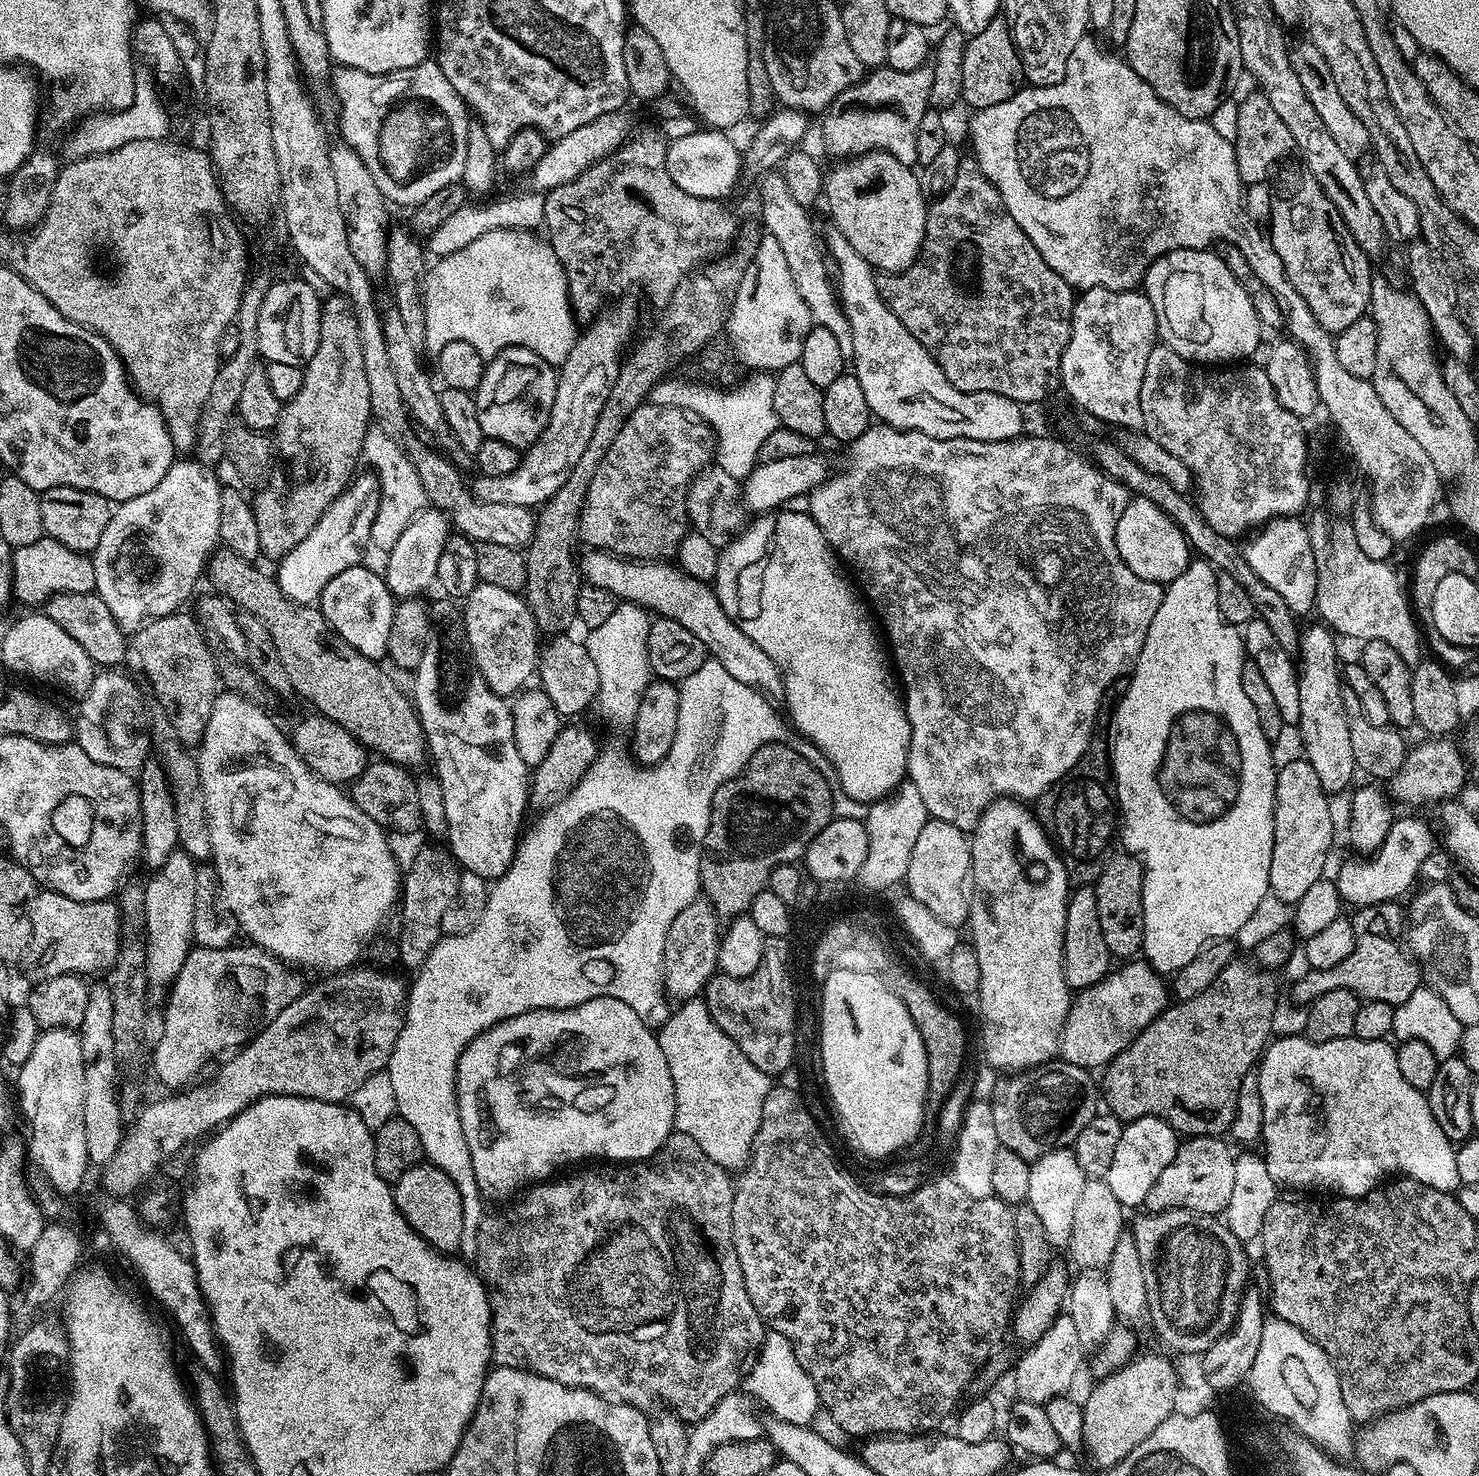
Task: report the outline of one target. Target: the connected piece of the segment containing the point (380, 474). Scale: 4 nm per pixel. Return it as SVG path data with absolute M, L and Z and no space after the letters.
M379 426L369 427L364 439L363 463L373 468L374 479L378 485L380 497L378 510L372 523L371 547L387 550L402 538L402 530L410 526L410 522L428 504L426 490L422 490L422 481L418 478L418 470L414 470L414 462L410 462L407 452L401 448L395 436L387 436Z

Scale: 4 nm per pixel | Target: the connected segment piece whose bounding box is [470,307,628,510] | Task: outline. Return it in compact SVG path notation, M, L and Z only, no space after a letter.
M611 308L601 311L600 315L577 335L566 362L559 365L554 406L550 410L548 425L539 441L521 455L519 466L510 474L480 476L477 484L473 483L470 488L475 499L482 502L502 502L502 506L526 506L536 510L555 494L558 486L562 486L562 482L566 482L574 462L582 458L582 450L586 450L586 445L590 442L590 434L594 434L594 422L598 422L598 414L602 414L602 406L606 398L610 398L610 390L618 378L621 363L626 356L624 347L628 344L628 316L616 308Z

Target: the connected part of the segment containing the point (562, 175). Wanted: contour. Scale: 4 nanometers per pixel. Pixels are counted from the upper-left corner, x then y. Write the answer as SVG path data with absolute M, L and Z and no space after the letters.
M621 111L607 112L586 122L586 126L578 126L569 136L553 139L527 177L527 180L529 179L527 187L531 191L547 194L553 188L570 182L590 165L597 164L602 157L609 156L614 150L620 148L634 128L624 115L625 113Z

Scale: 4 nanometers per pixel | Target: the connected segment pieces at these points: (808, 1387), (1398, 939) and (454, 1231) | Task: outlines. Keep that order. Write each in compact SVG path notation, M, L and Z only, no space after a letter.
M767 1331L756 1362L742 1381L743 1391L755 1401L766 1404L775 1419L790 1425L809 1427L821 1407L813 1379L802 1370L792 1343L784 1335Z
M1396 902L1386 904L1370 904L1351 917L1356 931L1354 950L1350 950L1350 958L1346 962L1338 962L1330 970L1317 972L1305 971L1305 976L1292 988L1291 997L1295 1003L1307 1006L1330 990L1350 990L1359 996L1361 1001L1373 1000L1390 1005L1401 1004L1414 994L1414 990L1422 987L1422 973L1419 963L1410 955L1402 937L1406 932L1406 912Z
M421 1162L414 1165L402 1178L392 1185L392 1197L396 1209L406 1218L406 1222L414 1231L441 1254L456 1254L462 1242L462 1194L458 1194L458 1186L450 1182L450 1178L433 1164Z

